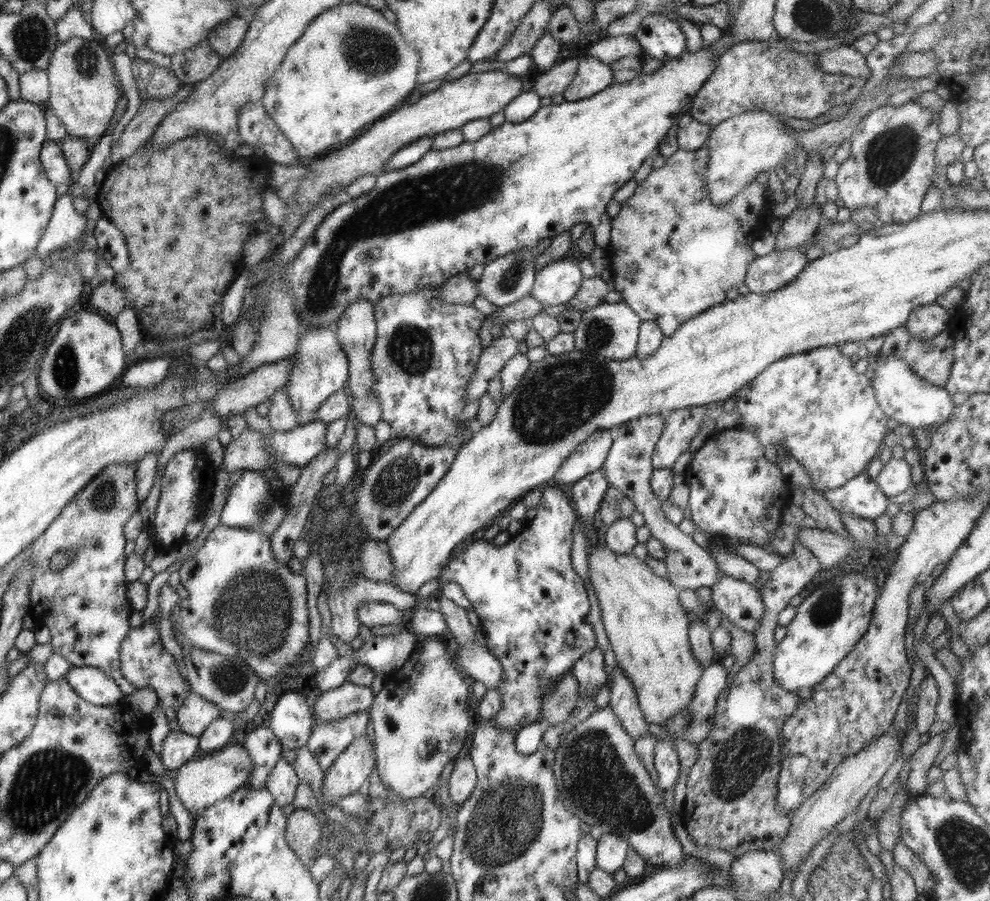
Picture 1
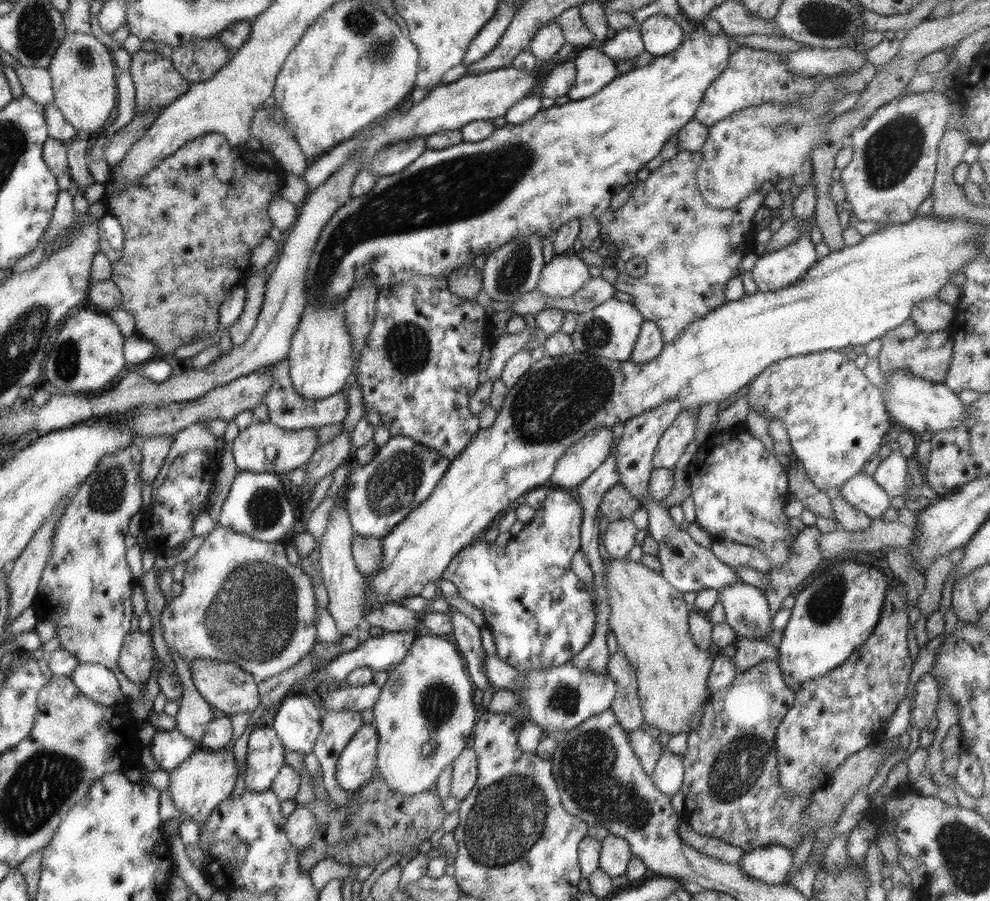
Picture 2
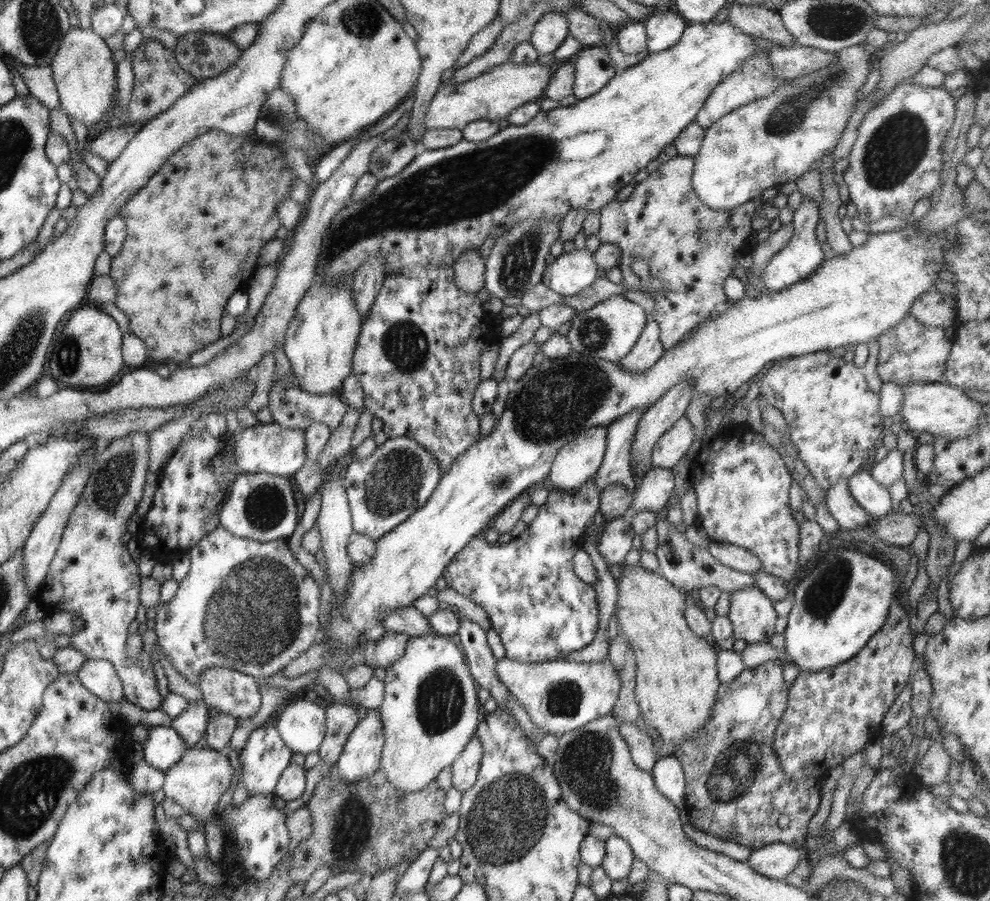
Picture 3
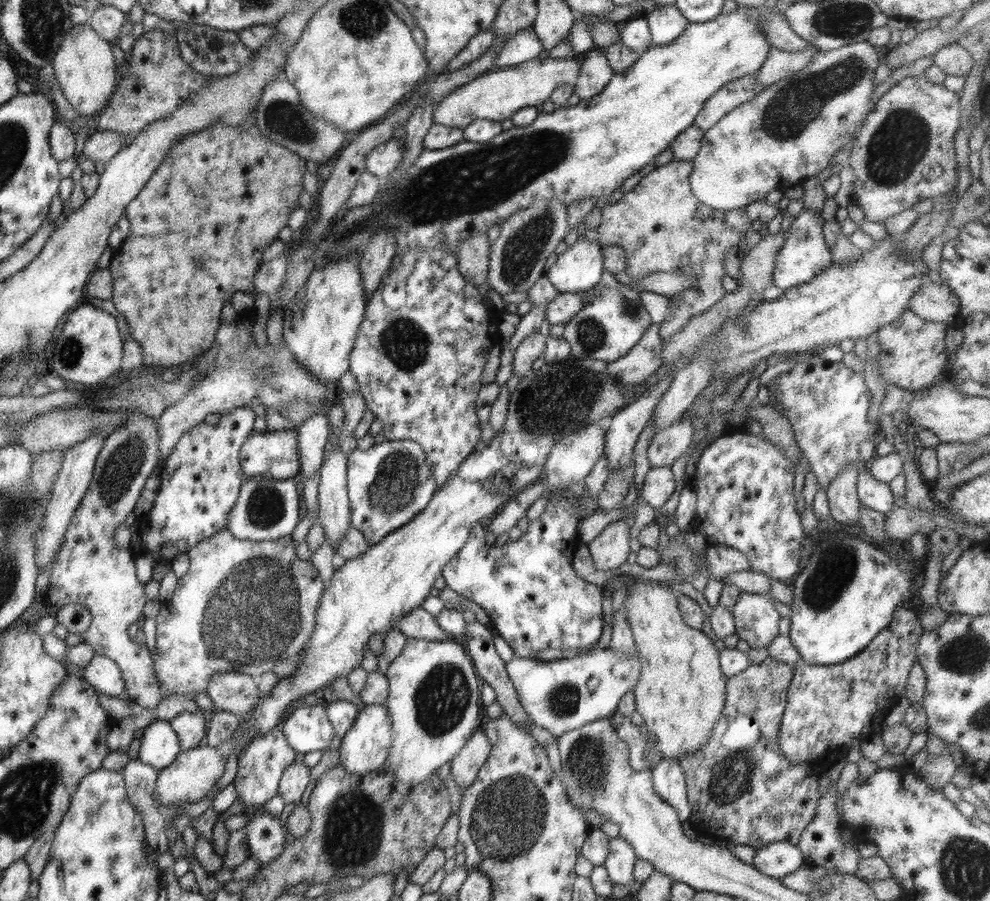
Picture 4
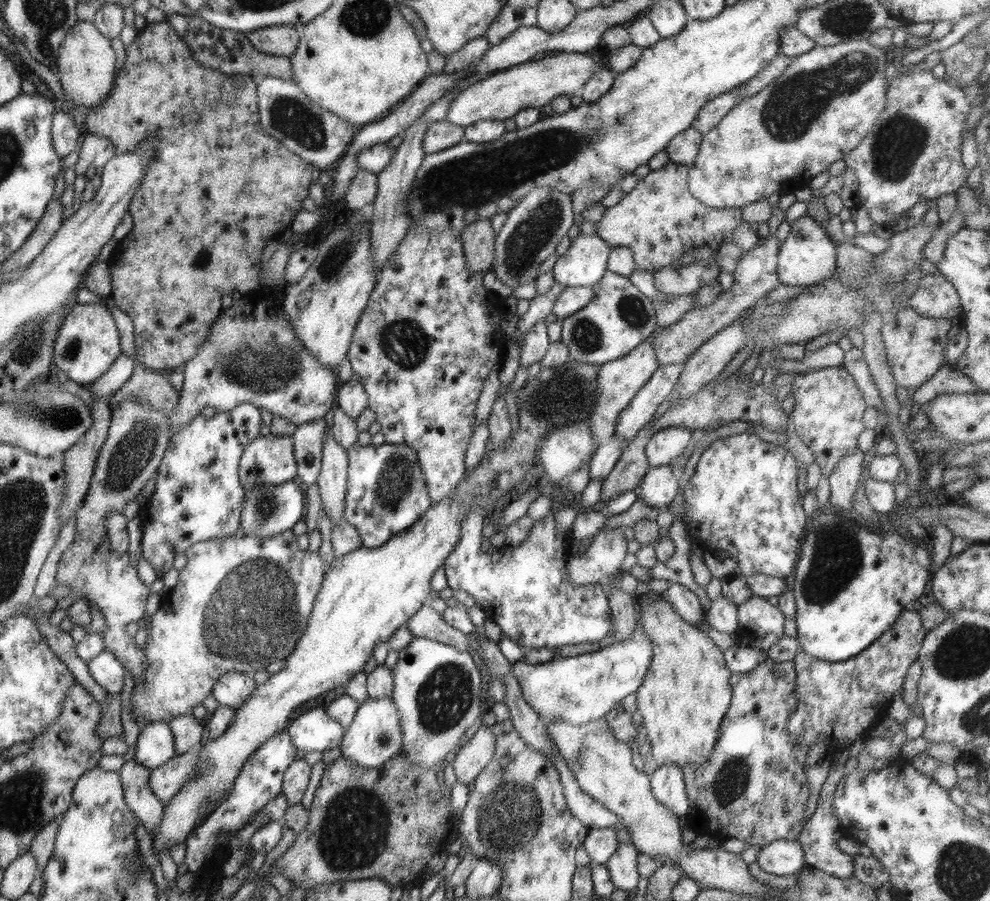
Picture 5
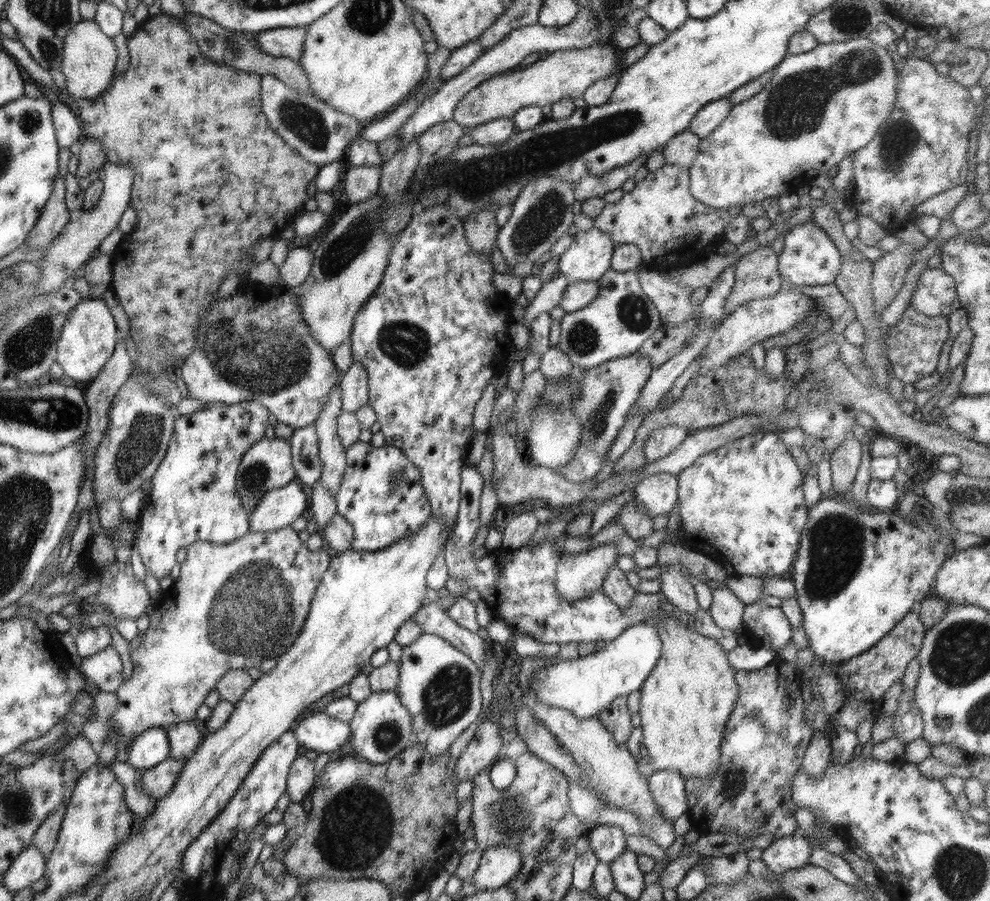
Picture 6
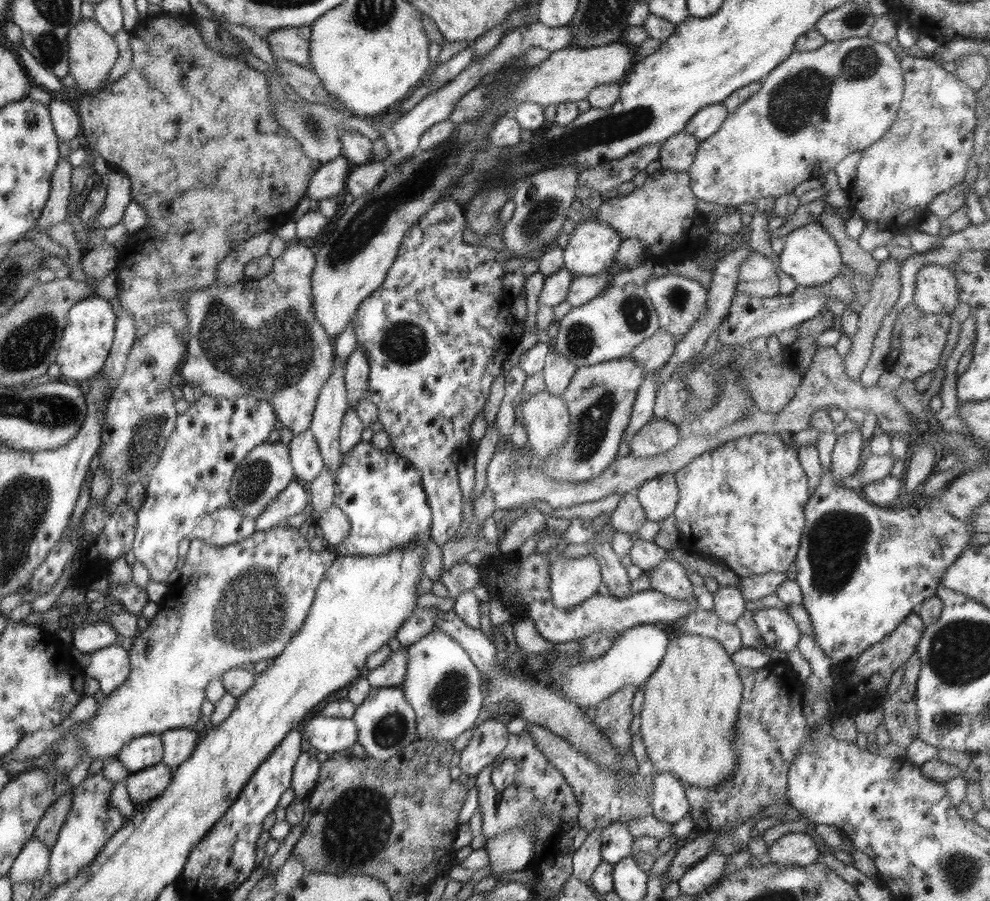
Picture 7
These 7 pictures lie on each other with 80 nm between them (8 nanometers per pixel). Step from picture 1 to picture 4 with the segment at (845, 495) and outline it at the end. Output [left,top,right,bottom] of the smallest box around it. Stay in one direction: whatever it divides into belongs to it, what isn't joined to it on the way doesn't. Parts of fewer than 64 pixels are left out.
[856,469,896,515]

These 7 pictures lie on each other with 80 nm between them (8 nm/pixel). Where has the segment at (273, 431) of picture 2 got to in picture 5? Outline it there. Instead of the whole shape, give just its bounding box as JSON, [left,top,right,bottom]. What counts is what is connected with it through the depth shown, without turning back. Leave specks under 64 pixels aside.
[239,435,297,494]

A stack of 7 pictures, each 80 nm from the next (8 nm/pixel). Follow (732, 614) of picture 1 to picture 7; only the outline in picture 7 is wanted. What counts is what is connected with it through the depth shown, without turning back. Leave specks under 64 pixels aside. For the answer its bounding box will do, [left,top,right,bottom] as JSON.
[753,607,802,653]

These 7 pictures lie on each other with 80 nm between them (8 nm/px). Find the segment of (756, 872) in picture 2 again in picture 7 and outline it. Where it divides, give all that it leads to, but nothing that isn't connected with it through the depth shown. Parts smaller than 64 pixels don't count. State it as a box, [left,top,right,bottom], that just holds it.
[763,832,821,867]

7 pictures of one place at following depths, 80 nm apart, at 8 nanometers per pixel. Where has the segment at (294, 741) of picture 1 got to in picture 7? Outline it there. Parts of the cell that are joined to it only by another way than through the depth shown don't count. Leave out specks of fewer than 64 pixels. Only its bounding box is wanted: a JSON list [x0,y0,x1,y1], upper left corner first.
[302,716,358,754]

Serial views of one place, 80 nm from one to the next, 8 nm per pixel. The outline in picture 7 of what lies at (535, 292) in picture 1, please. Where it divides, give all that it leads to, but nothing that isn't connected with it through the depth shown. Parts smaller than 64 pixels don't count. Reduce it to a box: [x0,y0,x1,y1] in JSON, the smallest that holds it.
[564,217,622,277]

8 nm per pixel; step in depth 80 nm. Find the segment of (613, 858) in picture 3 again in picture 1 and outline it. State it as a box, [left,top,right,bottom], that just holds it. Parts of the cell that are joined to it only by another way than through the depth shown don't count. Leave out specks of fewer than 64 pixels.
[596,833,631,874]

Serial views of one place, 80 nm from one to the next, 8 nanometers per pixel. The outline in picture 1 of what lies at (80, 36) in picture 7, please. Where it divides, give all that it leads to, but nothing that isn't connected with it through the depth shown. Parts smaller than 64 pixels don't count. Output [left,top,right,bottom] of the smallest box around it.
[47,37,120,146]

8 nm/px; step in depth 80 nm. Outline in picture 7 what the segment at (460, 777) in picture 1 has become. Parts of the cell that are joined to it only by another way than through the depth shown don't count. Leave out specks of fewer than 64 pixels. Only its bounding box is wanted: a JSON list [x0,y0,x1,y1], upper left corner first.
[460,718,510,777]

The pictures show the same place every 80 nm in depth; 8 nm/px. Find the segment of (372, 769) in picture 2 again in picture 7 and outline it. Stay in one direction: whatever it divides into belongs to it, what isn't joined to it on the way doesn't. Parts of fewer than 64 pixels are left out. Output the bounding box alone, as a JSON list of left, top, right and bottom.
[353,686,417,762]

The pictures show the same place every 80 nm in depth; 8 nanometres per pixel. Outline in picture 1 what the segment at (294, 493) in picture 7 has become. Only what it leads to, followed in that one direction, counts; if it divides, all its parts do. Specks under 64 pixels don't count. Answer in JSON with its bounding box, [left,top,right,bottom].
[220,469,286,536]

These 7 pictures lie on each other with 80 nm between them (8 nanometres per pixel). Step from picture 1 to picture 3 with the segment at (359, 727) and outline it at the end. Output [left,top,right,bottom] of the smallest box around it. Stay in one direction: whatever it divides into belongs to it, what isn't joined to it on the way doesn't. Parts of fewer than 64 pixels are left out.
[318,703,359,770]

